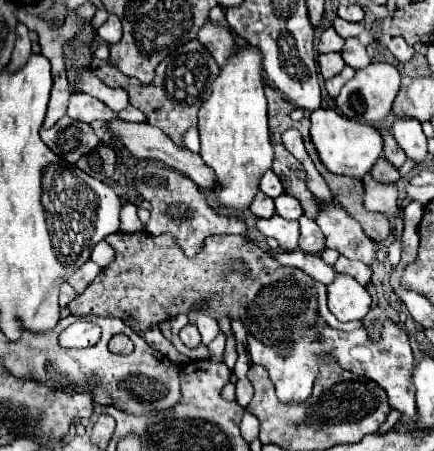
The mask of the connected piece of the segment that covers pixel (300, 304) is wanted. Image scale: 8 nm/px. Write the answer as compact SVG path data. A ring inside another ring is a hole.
M146 231L114 233L106 241L116 249L116 259L68 305L72 315L132 319L132 331L140 335L180 313L188 315L190 323L194 323L196 313L204 311L216 321L224 317L232 321L240 319L248 333L264 345L276 347L282 355L292 347L292 331L314 325L318 315L314 279L298 267L280 265L272 255L242 235L206 237L202 251L192 259L184 255L170 233L158 237ZM234 263L244 265L242 275L238 269L232 269Z

